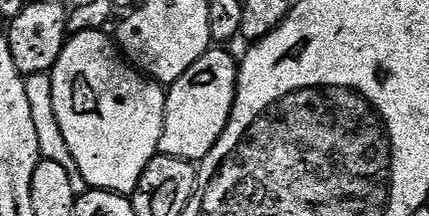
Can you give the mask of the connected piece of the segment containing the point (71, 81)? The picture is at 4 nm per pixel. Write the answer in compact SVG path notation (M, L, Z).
M104 30L69 35L50 75L57 120L87 187L121 194L139 189L149 162L160 152L167 116L165 85L133 68Z

